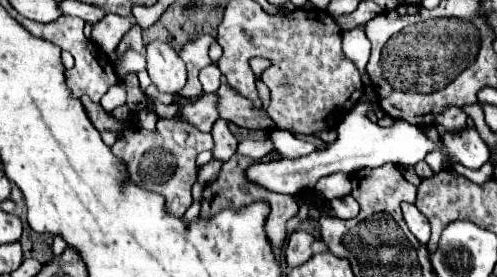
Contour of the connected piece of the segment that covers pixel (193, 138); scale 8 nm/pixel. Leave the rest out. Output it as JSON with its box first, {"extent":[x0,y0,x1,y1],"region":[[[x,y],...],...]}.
{"extent":[111,117,213,217],"region":[[[159,117],[155,131],[147,131],[131,119],[111,149],[117,157],[121,157],[127,163],[129,179],[135,185],[147,191],[161,193],[167,199],[167,213],[181,217],[185,215],[185,211],[193,201],[191,185],[197,181],[195,157],[201,151],[211,151],[213,145],[211,145],[211,133],[197,131],[197,127],[185,121]]]}

